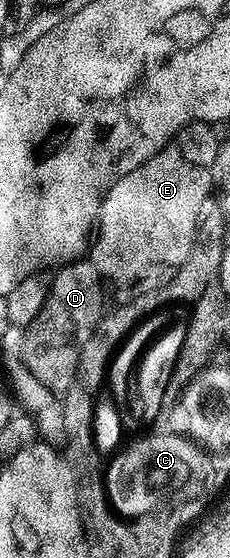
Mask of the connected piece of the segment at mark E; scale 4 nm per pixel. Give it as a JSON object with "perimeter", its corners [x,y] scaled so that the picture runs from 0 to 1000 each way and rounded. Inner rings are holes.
{"perimeter":[[[765,262],[678,272],[652,287],[622,290],[622,297],[570,305],[570,312],[496,326],[461,348],[439,366],[430,400],[413,409],[413,428],[396,437],[404,475],[439,486],[443,496],[474,504],[543,502],[561,487],[613,491],[687,477],[791,473],[830,455],[865,380],[913,357],[909,335],[922,339],[930,330],[913,303],[830,297],[830,290],[796,283],[796,276]]]}

